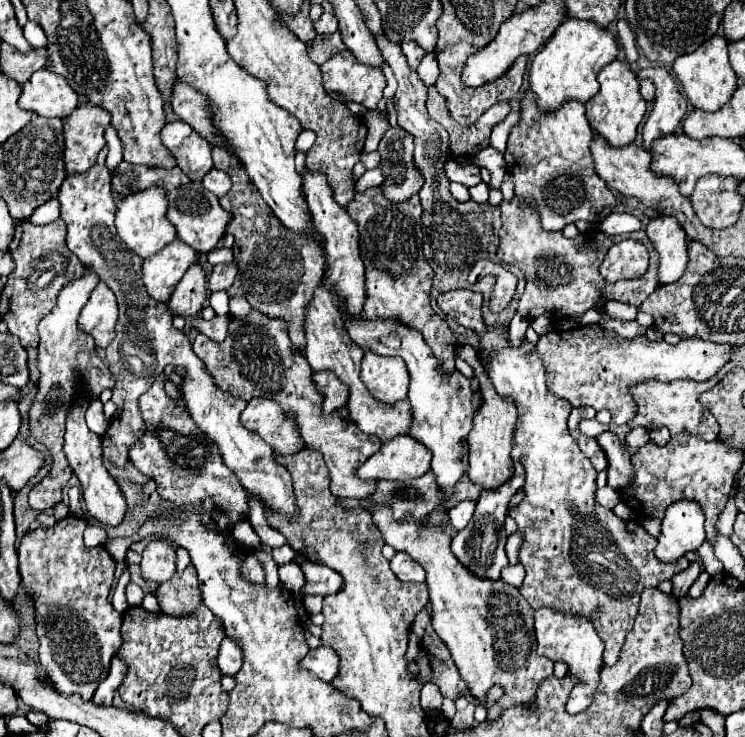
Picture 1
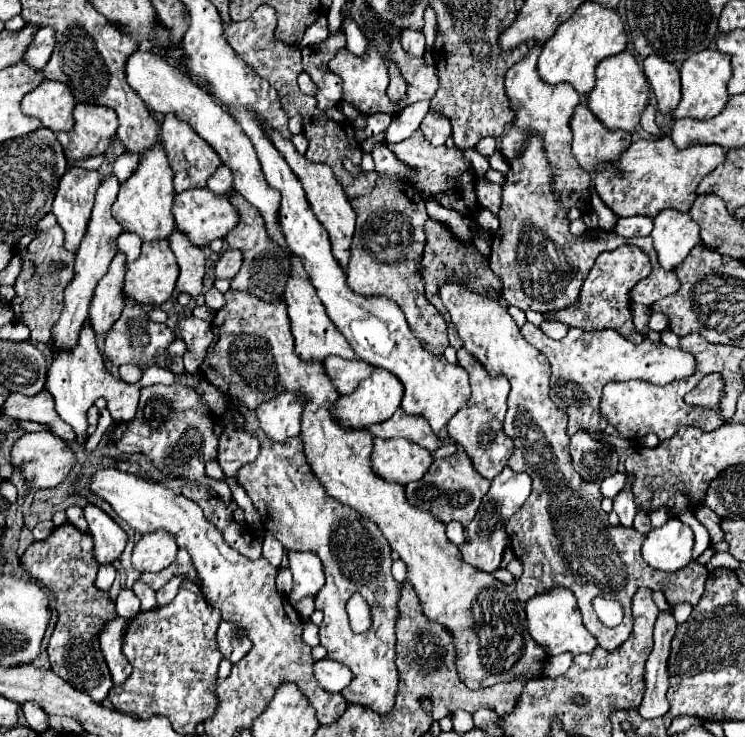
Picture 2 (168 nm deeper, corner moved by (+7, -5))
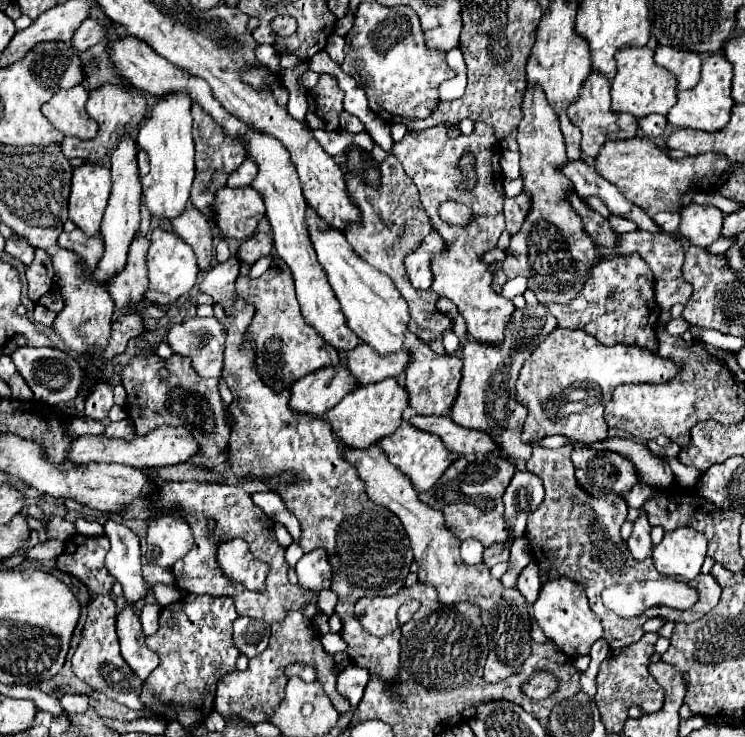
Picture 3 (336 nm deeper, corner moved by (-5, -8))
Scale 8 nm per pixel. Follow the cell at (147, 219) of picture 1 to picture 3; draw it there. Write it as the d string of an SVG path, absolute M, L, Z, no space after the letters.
M172 92L172 94L162 96L156 102L156 106L152 108L150 118L142 122L138 138L136 138L140 148L146 150L148 156L150 156L150 174L142 178L142 194L144 194L146 206L148 206L152 216L166 218L166 220L172 220L172 218L176 218L176 214L184 212L186 202L190 198L192 180L194 180L194 140L192 140L190 106L192 106L192 100L190 100L190 96L186 92Z

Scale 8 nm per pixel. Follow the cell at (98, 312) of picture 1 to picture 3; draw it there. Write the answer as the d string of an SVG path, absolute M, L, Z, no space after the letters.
M136 234L128 250L124 270L110 278L108 292L112 294L116 308L128 308L130 304L138 304L144 298L144 292L148 288L148 268L146 268L148 248L150 240L146 236Z

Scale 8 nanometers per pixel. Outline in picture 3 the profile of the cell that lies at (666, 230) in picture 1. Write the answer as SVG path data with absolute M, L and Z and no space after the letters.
M690 204L682 208L682 222L680 222L680 234L694 246L708 248L714 240L718 240L722 230L724 214L716 206L700 206Z

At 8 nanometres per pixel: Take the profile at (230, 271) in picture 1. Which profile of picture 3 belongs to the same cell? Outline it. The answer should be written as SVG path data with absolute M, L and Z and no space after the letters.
M256 232L254 236L246 238L238 250L238 258L244 264L254 264L258 258L270 254L274 250L272 232Z

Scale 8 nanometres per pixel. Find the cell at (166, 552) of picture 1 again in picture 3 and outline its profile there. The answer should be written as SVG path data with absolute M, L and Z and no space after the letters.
M160 516L148 522L146 532L146 560L164 568L172 568L172 564L184 558L192 550L194 538L186 520L174 516Z

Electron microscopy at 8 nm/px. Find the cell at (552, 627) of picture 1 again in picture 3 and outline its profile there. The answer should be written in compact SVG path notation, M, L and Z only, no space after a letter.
M570 578L548 580L540 588L540 596L534 602L534 618L544 630L546 638L554 640L566 656L586 656L596 640L602 638L600 618L590 610L584 588Z

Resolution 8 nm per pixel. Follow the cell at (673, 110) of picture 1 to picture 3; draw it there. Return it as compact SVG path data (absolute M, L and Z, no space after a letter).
M658 46L656 48L656 62L666 70L674 72L678 78L678 92L694 88L700 80L700 66L702 60L698 54L682 52L672 46Z

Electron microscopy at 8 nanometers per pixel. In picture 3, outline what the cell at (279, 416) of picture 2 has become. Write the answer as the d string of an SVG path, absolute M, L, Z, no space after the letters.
M340 358L340 364L334 366L324 366L314 370L314 374L308 374L300 380L294 382L292 386L292 398L290 398L290 406L296 412L304 412L310 416L324 416L326 410L330 410L332 406L336 406L346 394L354 392L358 388L356 378L350 374L350 370L346 368L346 358Z

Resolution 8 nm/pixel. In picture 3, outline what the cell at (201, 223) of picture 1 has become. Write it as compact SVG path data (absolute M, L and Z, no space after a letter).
M220 188L216 192L216 226L222 238L244 240L256 232L258 222L264 218L266 208L258 190L244 188Z

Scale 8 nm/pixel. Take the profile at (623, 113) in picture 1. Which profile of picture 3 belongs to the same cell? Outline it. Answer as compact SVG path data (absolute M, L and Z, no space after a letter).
M648 46L624 48L616 54L618 72L612 80L612 110L628 112L636 118L648 114L666 114L676 104L676 76L654 62L654 52Z

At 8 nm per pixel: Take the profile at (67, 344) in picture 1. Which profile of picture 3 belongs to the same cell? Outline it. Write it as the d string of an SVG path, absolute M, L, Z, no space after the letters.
M124 136L118 146L112 152L112 194L102 218L102 226L100 226L100 234L104 238L104 256L98 262L94 276L98 280L108 282L112 274L120 272L124 268L126 262L126 254L128 254L128 246L134 240L138 226L140 226L140 202L142 202L142 184L140 184L140 176L138 176L138 144L132 136Z

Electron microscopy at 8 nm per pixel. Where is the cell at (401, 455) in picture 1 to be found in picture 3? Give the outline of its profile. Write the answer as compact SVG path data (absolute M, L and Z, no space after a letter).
M402 422L400 428L388 436L388 438L382 438L380 440L380 446L382 450L386 452L388 460L402 472L406 474L410 480L412 480L412 486L416 492L424 492L424 490L430 490L438 480L440 476L448 470L448 466L456 460L456 454L452 450L448 450L444 446L444 442L436 436L436 434L430 434L430 432L422 432L418 430L416 426L412 426L410 422Z

